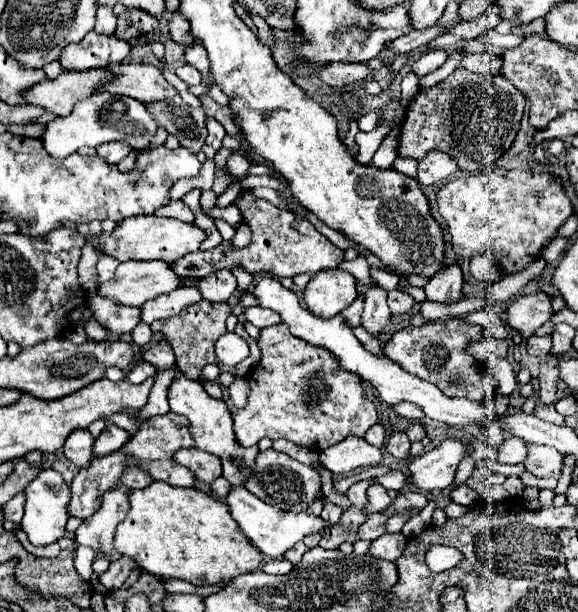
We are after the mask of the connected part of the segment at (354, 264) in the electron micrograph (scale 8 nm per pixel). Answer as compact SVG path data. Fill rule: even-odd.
M358 256L358 258L350 260L350 262L342 262L340 268L350 272L358 286L368 286L370 284L370 266L368 266L364 256Z

